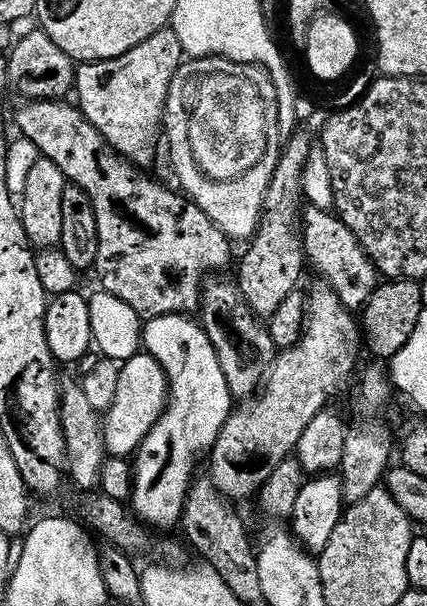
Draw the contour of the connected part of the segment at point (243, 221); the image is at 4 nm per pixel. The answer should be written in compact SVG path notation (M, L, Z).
M186 57L174 72L174 81L172 92L166 102L166 109L162 112L160 125L164 133L164 141L170 144L170 149L174 152L174 157L178 162L175 163L174 169L178 172L177 184L180 186L181 192L189 197L200 207L200 211L204 211L204 215L208 215L208 219L212 219L212 223L216 223L216 227L220 227L220 231L224 231L224 235L229 237L231 242L245 242L253 237L258 229L258 217L262 214L262 200L266 194L268 183L272 179L272 171L278 162L279 146L274 144L269 148L269 154L265 160L261 161L258 168L252 173L246 173L246 177L237 181L235 184L213 185L211 180L199 176L195 170L195 165L190 161L188 150L186 150L186 113L182 111L182 91L184 91L185 78L195 76L196 71L223 69L228 62L224 57Z

